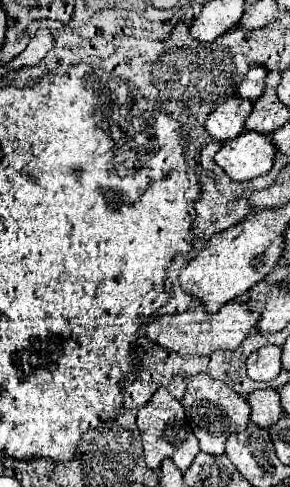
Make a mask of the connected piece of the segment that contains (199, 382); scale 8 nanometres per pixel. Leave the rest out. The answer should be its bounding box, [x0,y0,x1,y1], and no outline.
[180,374,250,456]

